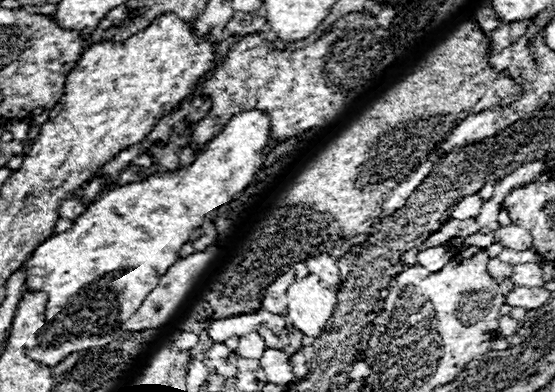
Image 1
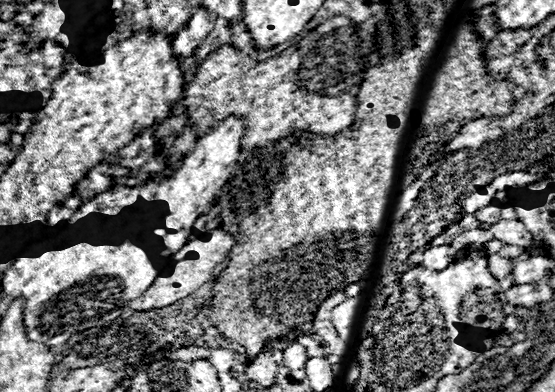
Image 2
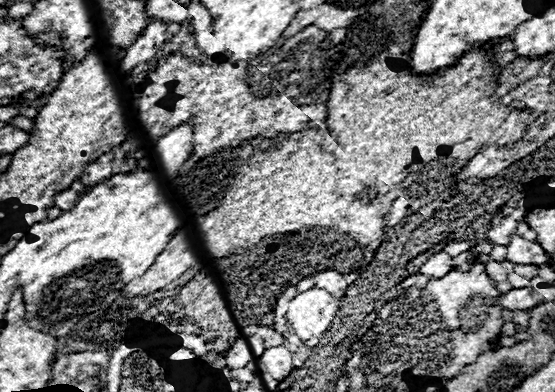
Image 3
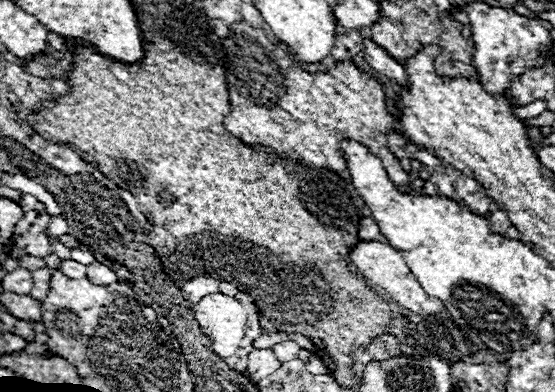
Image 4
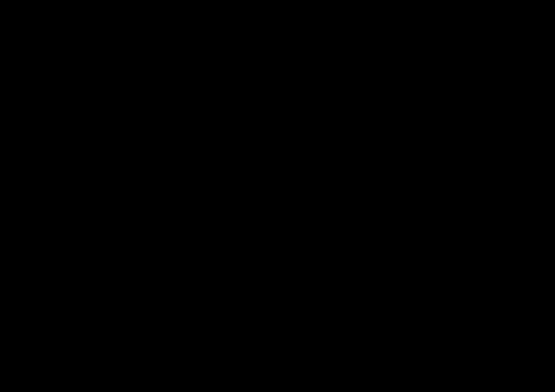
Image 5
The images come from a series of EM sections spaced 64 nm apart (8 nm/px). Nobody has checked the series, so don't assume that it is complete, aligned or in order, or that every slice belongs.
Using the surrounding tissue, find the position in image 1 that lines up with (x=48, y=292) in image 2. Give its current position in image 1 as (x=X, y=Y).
(x=66, y=293)

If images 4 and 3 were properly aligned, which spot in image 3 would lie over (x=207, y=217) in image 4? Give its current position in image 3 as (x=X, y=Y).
(x=324, y=215)

